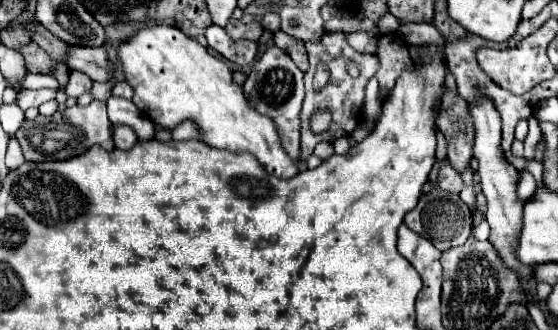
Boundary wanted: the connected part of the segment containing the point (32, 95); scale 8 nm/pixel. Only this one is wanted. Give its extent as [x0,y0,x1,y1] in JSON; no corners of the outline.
[16,89,56,111]

